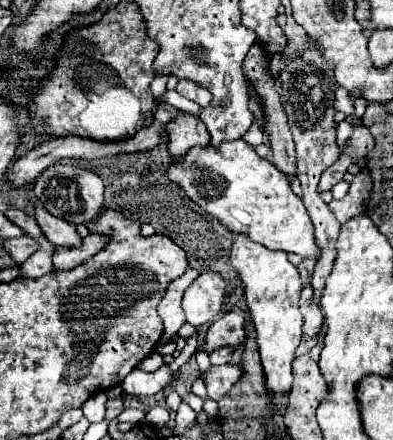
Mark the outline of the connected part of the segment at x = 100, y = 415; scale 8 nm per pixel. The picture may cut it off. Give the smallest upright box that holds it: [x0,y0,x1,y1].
[82,393,106,423]

